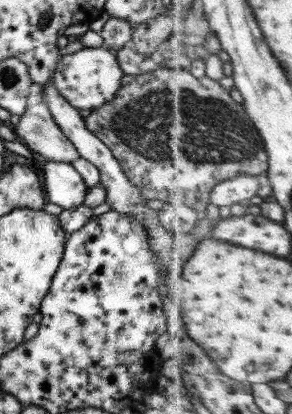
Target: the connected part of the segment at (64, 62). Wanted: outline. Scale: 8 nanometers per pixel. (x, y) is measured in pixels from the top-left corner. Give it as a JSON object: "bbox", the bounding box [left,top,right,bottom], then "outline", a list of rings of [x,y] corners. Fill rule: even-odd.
{"bbox":[50,47,123,110],"outline":[[[83,47],[76,53],[61,56],[50,79],[56,91],[77,110],[100,107],[108,103],[118,91],[123,73],[116,62],[115,53],[104,47]]]}

